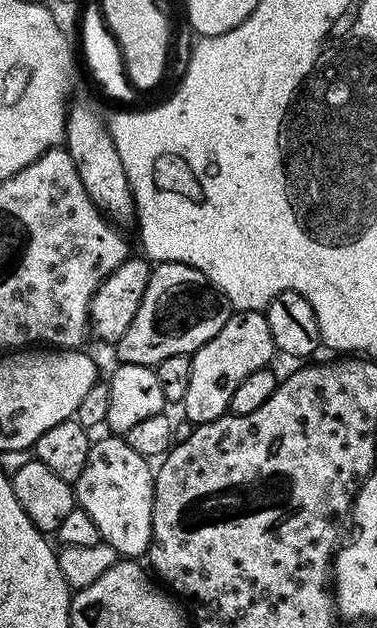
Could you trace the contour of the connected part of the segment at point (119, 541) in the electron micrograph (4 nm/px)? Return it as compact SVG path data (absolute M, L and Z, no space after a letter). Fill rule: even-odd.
M104 435L92 442L87 467L75 482L75 501L99 527L99 535L125 559L148 554L153 539L153 478L150 462L139 451L127 447L124 436Z

